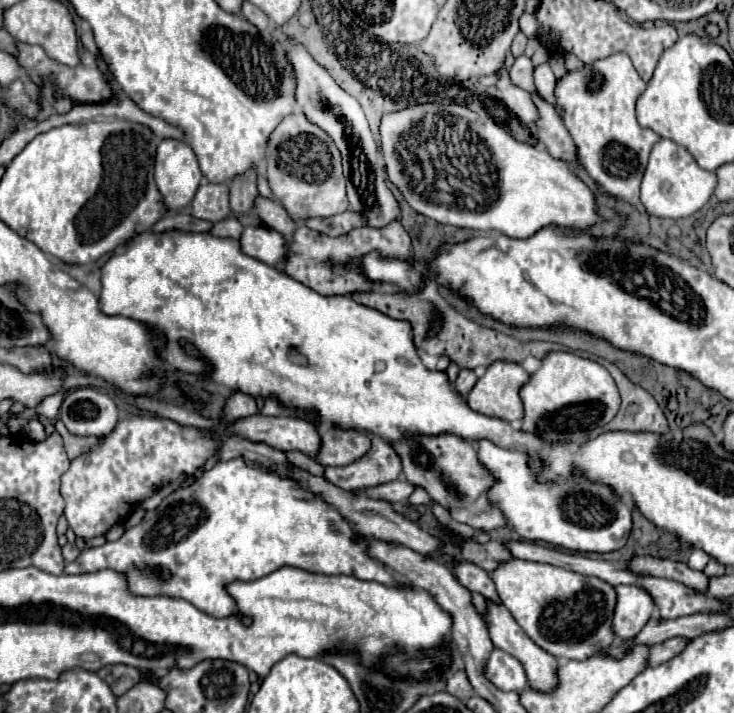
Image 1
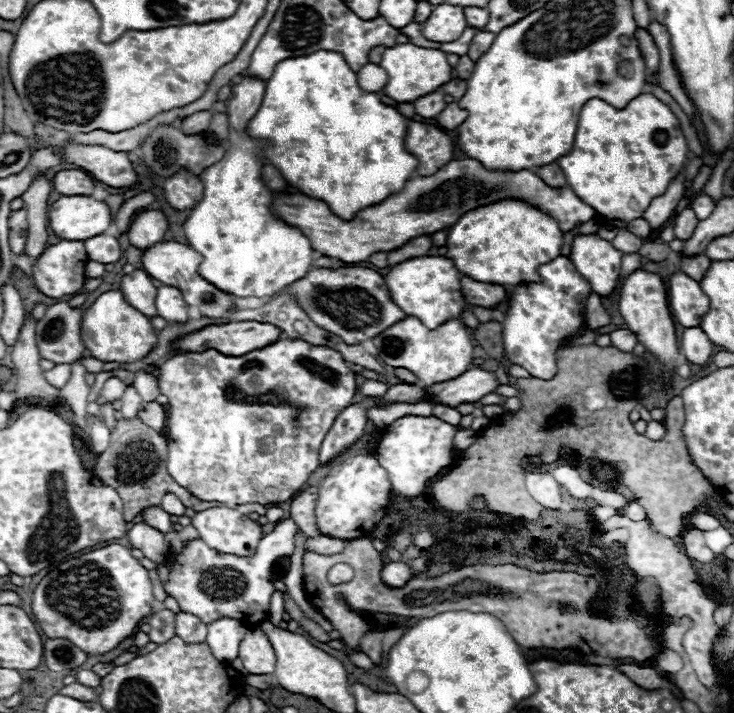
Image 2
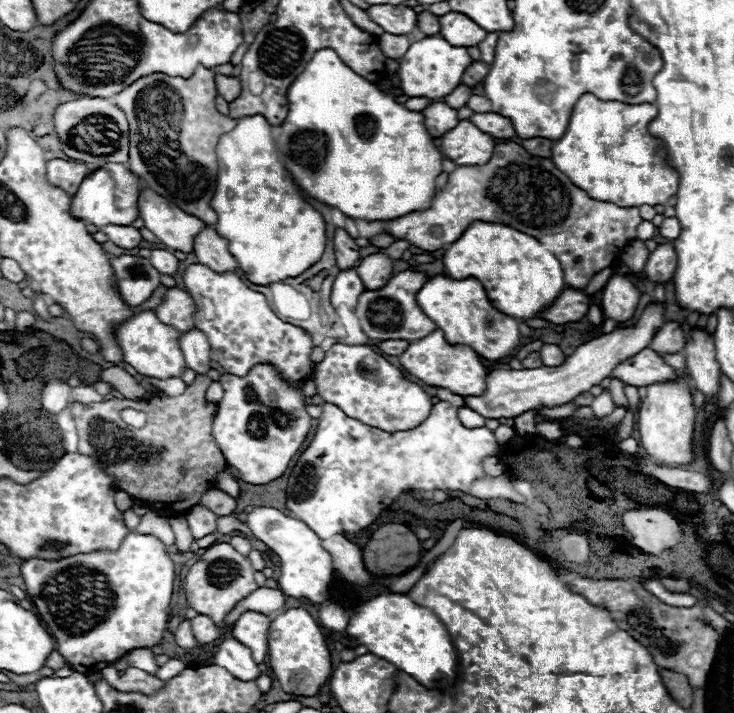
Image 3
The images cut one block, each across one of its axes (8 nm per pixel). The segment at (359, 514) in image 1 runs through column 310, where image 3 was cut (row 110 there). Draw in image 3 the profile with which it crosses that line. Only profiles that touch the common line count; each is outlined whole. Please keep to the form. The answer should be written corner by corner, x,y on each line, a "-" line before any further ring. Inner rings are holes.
472,96
470,98
470,102
466,104
468,108
472,108
474,112
480,112
480,114
484,114
484,112
490,112
492,110
492,102
486,98
486,96

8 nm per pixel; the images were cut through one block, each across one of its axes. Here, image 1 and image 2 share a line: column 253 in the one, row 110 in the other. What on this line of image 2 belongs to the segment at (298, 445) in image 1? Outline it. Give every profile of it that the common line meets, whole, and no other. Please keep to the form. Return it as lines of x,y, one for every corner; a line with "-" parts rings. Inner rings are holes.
432,92
432,94
426,94
418,100
414,100
414,108
416,108
416,114
420,114
422,118
434,118
438,116
446,106
446,100
444,100
444,92

